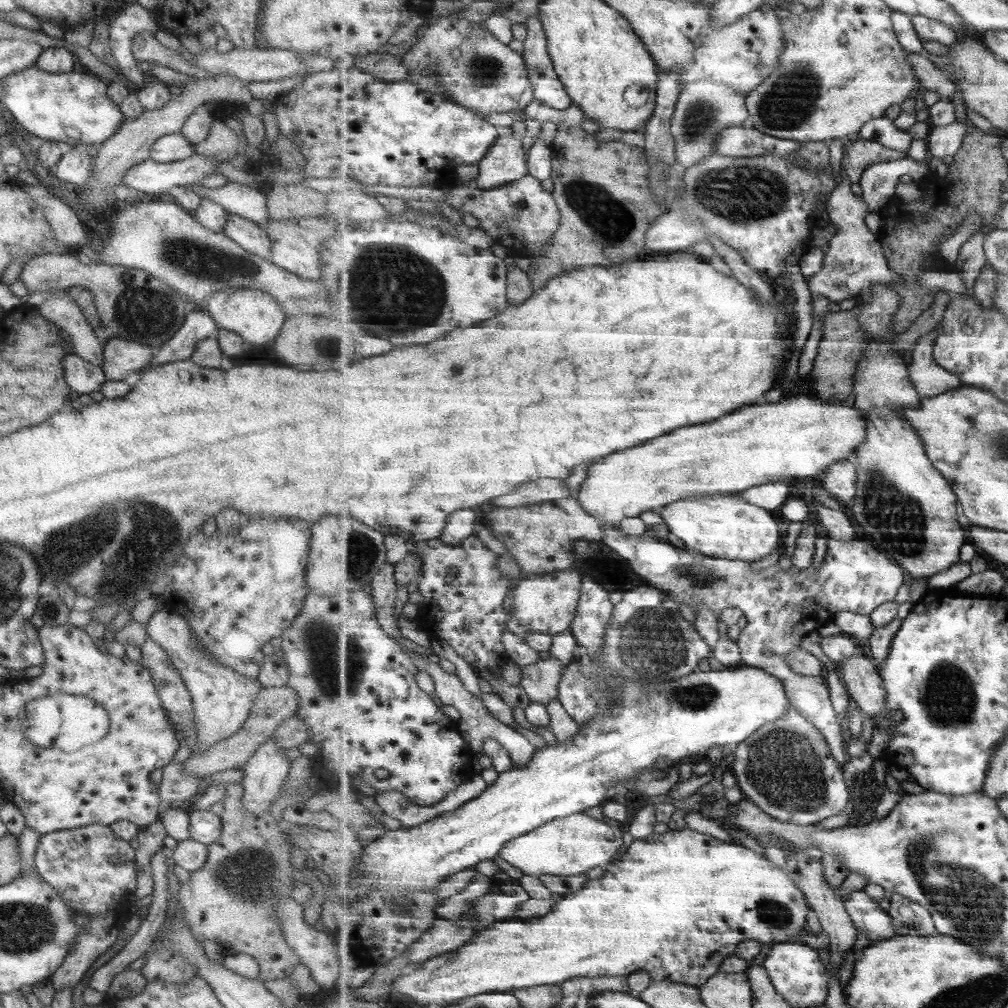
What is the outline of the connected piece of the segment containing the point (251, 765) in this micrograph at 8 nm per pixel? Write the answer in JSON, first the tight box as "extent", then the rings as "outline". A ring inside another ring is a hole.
{"extent":[239,739,291,817],"outline":[[[268,739],[258,746],[242,767],[244,779],[239,791],[245,811],[253,817],[270,811],[270,804],[282,794],[284,782],[290,774],[291,762],[284,749]]]}

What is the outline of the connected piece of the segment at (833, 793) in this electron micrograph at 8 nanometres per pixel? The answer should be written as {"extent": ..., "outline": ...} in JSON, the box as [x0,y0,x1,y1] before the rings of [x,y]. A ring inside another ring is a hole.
{"extent":[734,707,850,826],"outline":[[[795,707],[788,716],[766,724],[734,753],[734,774],[744,792],[778,820],[810,826],[843,814],[850,802],[844,766],[836,760],[827,736]]]}

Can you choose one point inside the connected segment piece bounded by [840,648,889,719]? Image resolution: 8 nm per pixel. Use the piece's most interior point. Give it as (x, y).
(865, 683)

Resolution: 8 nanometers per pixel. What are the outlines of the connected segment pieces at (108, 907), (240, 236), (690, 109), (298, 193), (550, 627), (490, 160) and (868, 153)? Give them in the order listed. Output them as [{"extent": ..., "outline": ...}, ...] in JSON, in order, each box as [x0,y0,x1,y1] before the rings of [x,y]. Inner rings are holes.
[{"extent":[34,824,136,991],"outline":[[[89,824],[86,826],[71,828],[68,830],[47,832],[40,837],[35,850],[34,868],[41,877],[50,883],[57,893],[60,893],[65,902],[73,910],[87,912],[90,922],[82,927],[81,934],[77,936],[74,944],[71,944],[71,951],[66,955],[60,968],[51,976],[56,991],[75,986],[92,971],[92,968],[102,961],[112,949],[115,949],[124,929],[124,922],[132,912],[133,893],[136,892],[135,849],[128,843],[114,834],[109,826],[103,824]]]},{"extent":[223,213,273,262],"outline":[[[229,213],[223,233],[244,250],[273,262],[272,242],[263,226],[237,214]]]},{"extent":[673,80,751,170],"outline":[[[697,80],[684,88],[673,120],[673,133],[679,152],[678,166],[682,170],[696,168],[696,165],[704,164],[710,156],[716,154],[715,146],[722,131],[726,131],[728,127],[751,123],[747,98],[745,94],[736,92],[735,88],[718,80]]]},{"extent":[266,184,326,222],"outline":[[[302,184],[274,186],[266,194],[268,222],[326,215],[326,195]]]},{"extent":[511,569,585,635],"outline":[[[575,569],[547,575],[528,575],[522,578],[511,596],[511,610],[520,624],[531,631],[559,635],[572,628],[578,618],[580,601],[584,590],[585,576]]]},{"extent":[476,130,530,190],"outline":[[[505,130],[496,139],[494,147],[488,151],[488,154],[484,157],[484,160],[480,162],[481,172],[480,176],[476,178],[476,185],[484,190],[496,190],[522,180],[526,176],[530,175],[528,170],[528,154],[526,154],[526,144],[522,136],[516,130]]]},{"extent":[844,138,909,183],"outline":[[[860,138],[854,143],[846,142],[844,151],[844,166],[852,183],[861,183],[866,168],[876,162],[890,162],[909,156],[908,153],[898,152],[893,148],[873,140]]]}]

